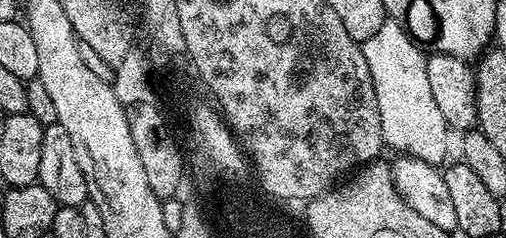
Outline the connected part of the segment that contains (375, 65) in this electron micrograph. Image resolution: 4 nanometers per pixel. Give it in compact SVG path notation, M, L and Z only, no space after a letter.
M385 21L382 29L378 29L378 33L362 46L374 81L385 144L400 155L413 155L418 161L433 165L443 164L449 158L450 128L430 93L425 52L420 52L423 50L401 24L391 21Z

